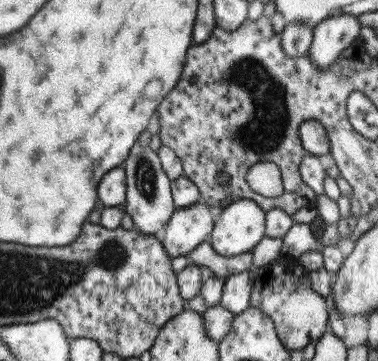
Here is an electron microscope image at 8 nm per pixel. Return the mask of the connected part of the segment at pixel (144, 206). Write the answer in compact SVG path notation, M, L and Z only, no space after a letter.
M136 140L131 145L129 154L122 162L121 168L124 170L124 184L126 185L124 211L131 217L133 228L143 235L160 235L175 208L170 193L171 181L161 169L158 153L151 150L149 145L143 146Z

